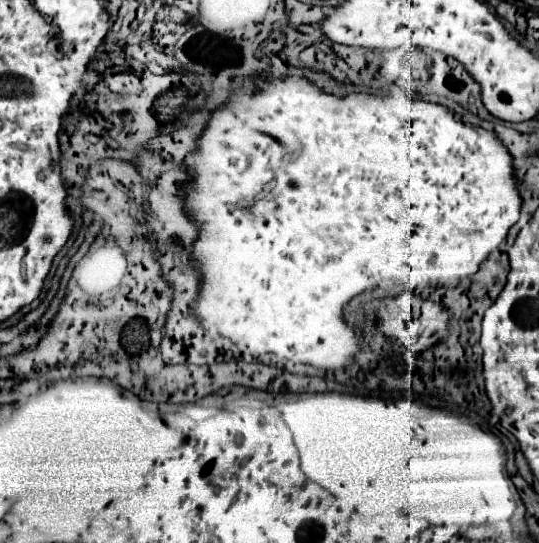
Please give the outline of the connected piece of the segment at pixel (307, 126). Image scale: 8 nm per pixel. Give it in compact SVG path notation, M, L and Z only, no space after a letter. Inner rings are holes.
M287 77L275 83L261 83L259 89L253 89L251 79L239 79L239 83L241 87L235 91L231 101L213 113L207 129L199 137L197 151L185 157L185 167L191 171L193 179L183 189L185 213L193 221L197 221L197 227L201 229L197 243L193 245L191 259L199 261L201 265L203 289L197 307L193 307L193 313L203 325L231 339L235 345L247 347L255 353L275 353L283 359L309 363L319 369L347 367L353 361L355 351L359 349L357 333L341 319L343 305L351 297L377 287L377 283L385 279L398 281L395 295L399 295L405 291L419 293L419 287L429 287L435 283L455 283L463 277L469 277L477 273L479 263L485 261L485 257L505 239L509 227L519 221L521 197L517 191L517 181L513 177L509 151L499 143L495 133L457 121L446 107L427 101L413 101L407 95L401 95L401 99L381 99L355 93L345 99L335 99L321 93L315 85L309 85L309 81L297 77ZM271 181L277 181L277 187L269 191L269 195L265 195L263 191ZM255 199L257 209L253 209L251 213L249 209L239 209L239 205L249 205Z

